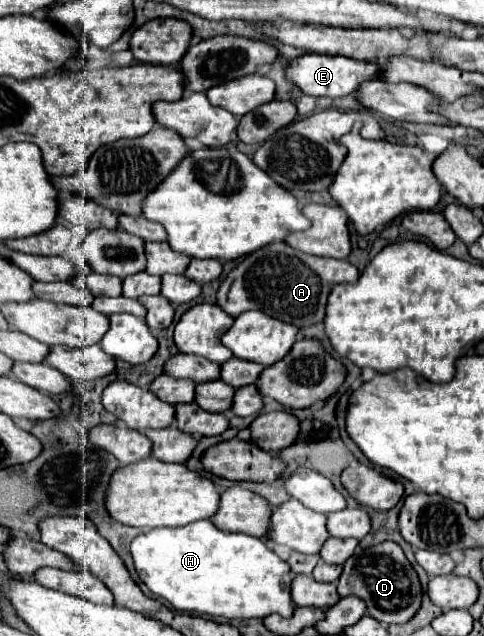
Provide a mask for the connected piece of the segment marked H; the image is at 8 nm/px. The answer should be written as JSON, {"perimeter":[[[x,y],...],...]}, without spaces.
{"perimeter":[[[194,521],[184,527],[160,527],[148,533],[140,533],[130,543],[130,555],[138,571],[140,581],[158,597],[166,599],[178,611],[194,611],[210,617],[228,617],[228,619],[250,619],[266,617],[278,613],[290,617],[294,611],[290,597],[292,571],[286,561],[282,561],[274,551],[266,547],[262,539],[256,539],[246,533],[228,533],[216,529],[210,521]]]}

